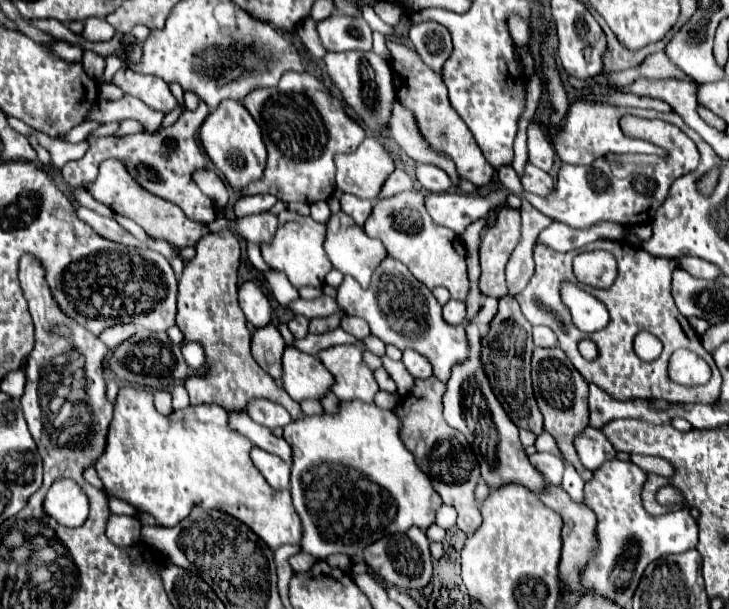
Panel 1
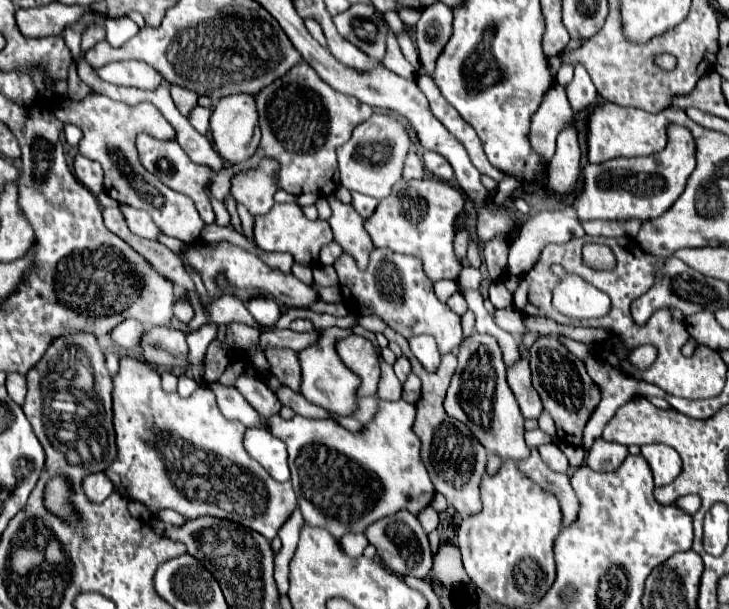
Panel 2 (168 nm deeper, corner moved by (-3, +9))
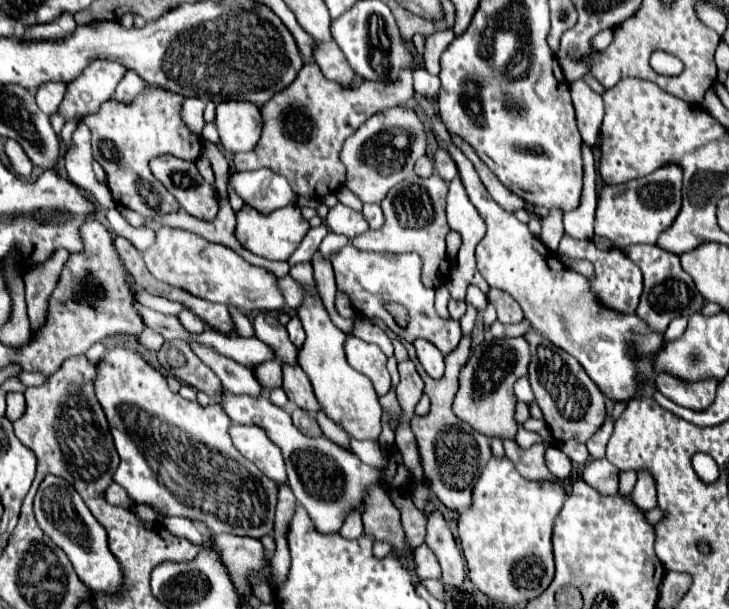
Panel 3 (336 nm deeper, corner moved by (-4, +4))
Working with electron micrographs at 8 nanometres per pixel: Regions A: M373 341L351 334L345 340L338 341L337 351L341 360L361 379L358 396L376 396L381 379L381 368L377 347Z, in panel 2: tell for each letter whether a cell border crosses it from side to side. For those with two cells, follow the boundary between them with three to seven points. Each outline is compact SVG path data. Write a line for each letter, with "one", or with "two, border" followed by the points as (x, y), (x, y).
A: one

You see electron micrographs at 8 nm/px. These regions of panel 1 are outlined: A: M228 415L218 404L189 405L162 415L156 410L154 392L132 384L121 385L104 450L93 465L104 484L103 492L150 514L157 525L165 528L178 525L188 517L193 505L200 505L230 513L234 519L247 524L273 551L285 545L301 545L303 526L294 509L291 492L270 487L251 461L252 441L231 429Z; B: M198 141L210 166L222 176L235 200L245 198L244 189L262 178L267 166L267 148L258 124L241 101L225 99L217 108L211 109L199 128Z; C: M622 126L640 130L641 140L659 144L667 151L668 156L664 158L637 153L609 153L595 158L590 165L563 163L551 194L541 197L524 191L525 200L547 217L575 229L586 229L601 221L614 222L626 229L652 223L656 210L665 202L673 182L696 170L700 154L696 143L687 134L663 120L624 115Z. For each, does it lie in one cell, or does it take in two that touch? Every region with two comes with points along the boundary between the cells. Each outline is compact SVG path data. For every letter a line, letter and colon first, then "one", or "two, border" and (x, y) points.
A: one
B: one
C: one

